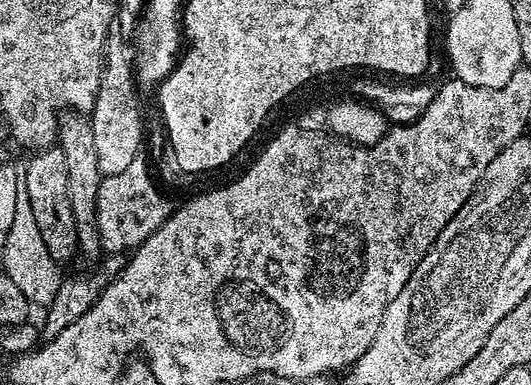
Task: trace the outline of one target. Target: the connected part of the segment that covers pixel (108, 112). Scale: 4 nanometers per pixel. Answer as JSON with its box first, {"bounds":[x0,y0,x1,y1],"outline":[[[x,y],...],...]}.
{"bounds":[91,33,147,176],"outline":[[[117,33],[110,38],[103,60],[101,88],[91,112],[91,122],[95,133],[95,154],[99,156],[102,176],[121,175],[137,155],[142,154],[147,139],[147,123],[141,120],[141,107],[137,104],[138,88],[134,82],[134,64],[126,36]]]}

